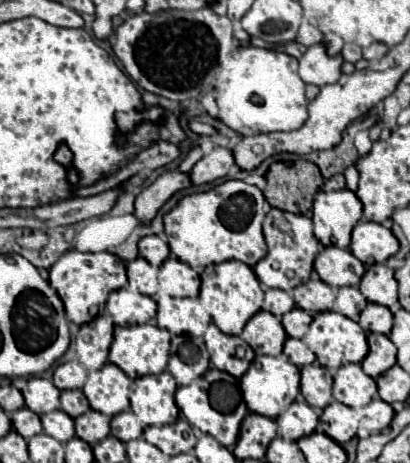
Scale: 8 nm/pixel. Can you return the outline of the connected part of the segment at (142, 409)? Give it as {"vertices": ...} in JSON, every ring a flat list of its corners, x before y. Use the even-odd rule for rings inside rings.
{"vertices":[[168,366,162,374,150,375,152,374,134,380,130,378,130,388,128,388,130,406,124,410,132,412,134,418,138,418,146,441,148,441,146,432,150,428,164,428,175,422,188,422,176,406,176,390,184,386,178,386,178,382,174,382,174,378,168,372]]}

